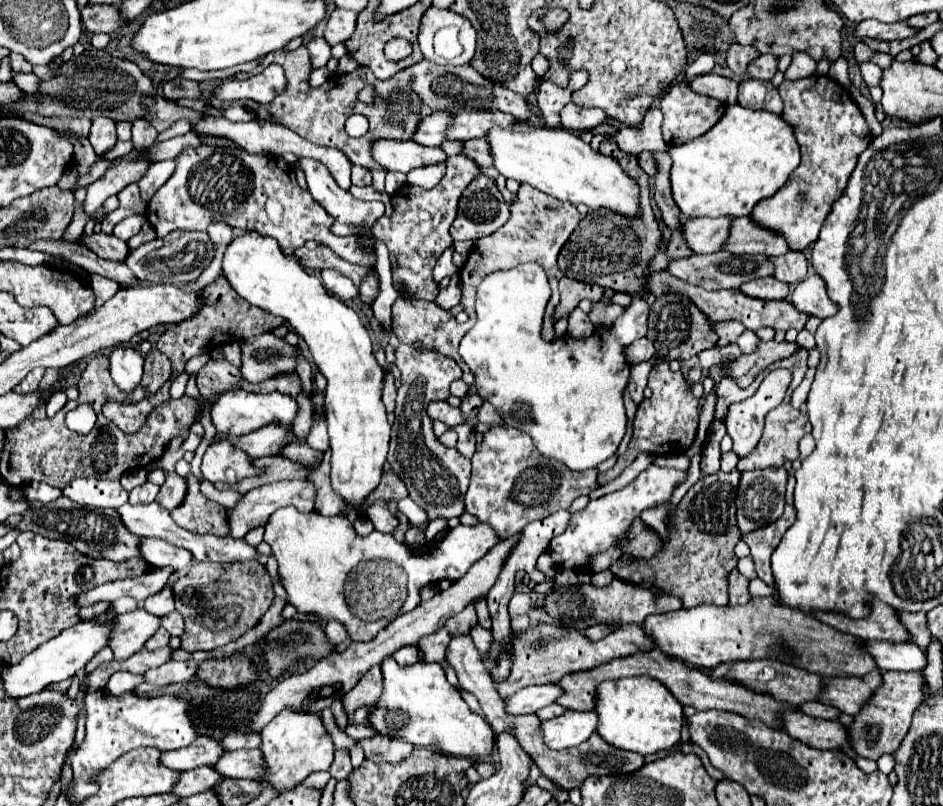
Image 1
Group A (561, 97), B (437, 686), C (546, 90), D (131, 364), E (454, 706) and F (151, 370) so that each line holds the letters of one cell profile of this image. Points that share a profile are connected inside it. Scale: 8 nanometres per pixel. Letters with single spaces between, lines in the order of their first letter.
A C
B E
D
F

